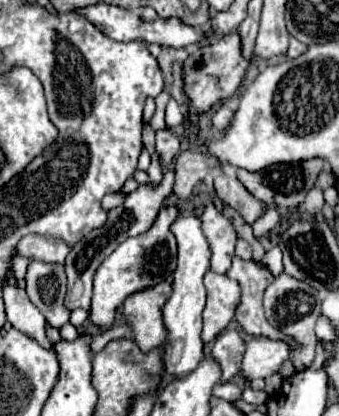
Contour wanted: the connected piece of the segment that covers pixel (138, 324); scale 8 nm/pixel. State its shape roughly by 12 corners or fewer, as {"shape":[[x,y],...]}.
{"shape":[[171,282],[135,292],[123,318],[91,336],[97,354],[109,340],[129,338],[143,352],[167,340],[161,308]]}

